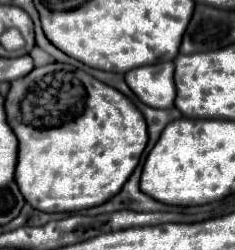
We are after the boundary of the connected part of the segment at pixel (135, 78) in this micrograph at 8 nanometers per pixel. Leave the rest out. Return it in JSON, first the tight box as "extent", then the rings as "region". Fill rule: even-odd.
{"extent":[126,63,174,109],"region":[[[156,63],[152,67],[136,67],[126,73],[128,87],[136,97],[156,109],[168,109],[174,105],[174,63]]]}

